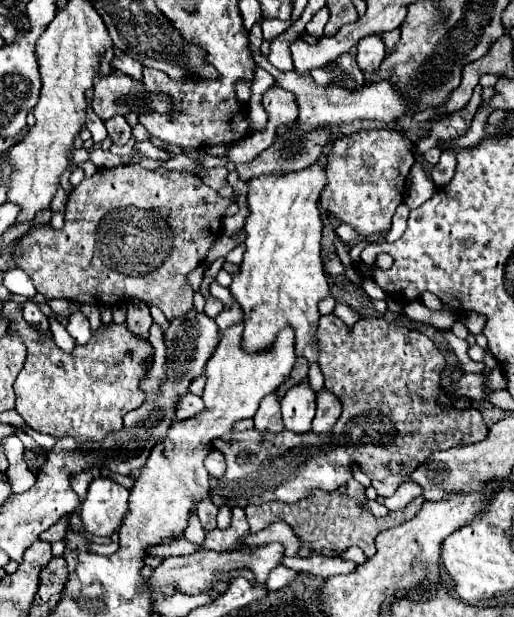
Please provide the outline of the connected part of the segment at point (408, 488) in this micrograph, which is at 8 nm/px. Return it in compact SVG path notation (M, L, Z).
M406 483L406 485L400 485L392 497L386 497L386 499L378 497L376 501L384 503L384 507L388 507L388 511L398 511L398 509L404 509L416 497L420 497L420 489L414 483Z

